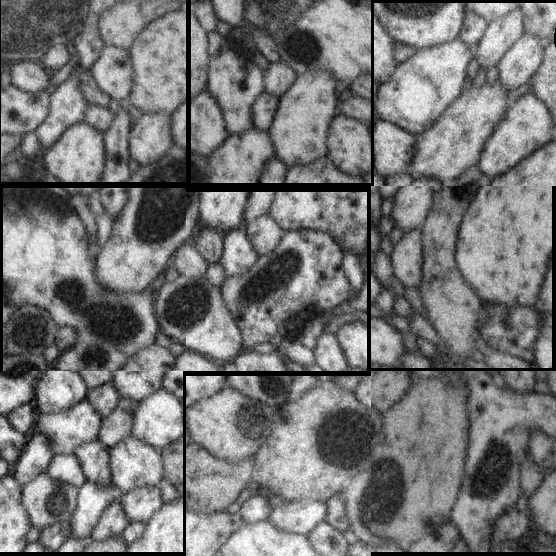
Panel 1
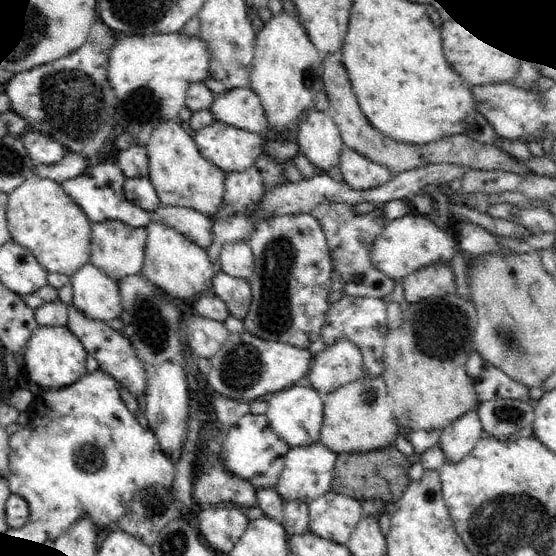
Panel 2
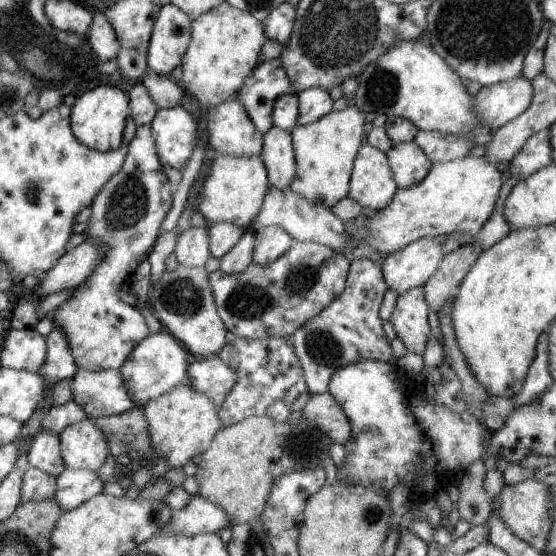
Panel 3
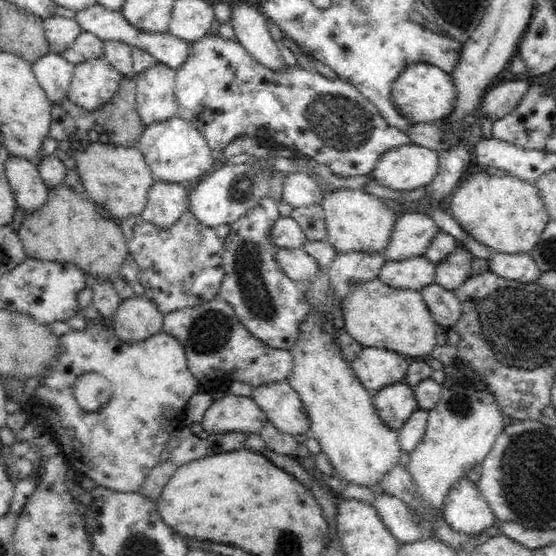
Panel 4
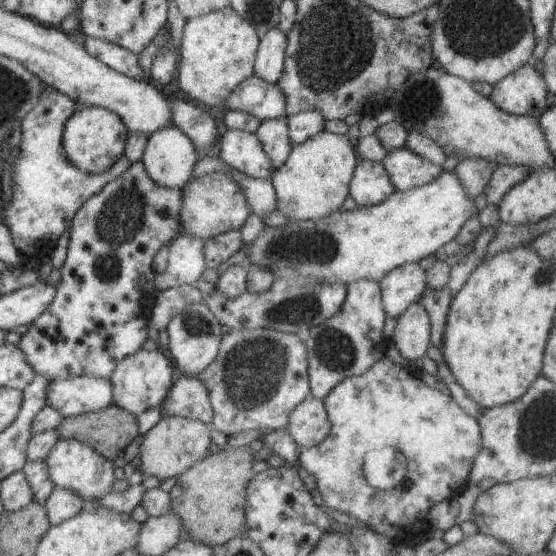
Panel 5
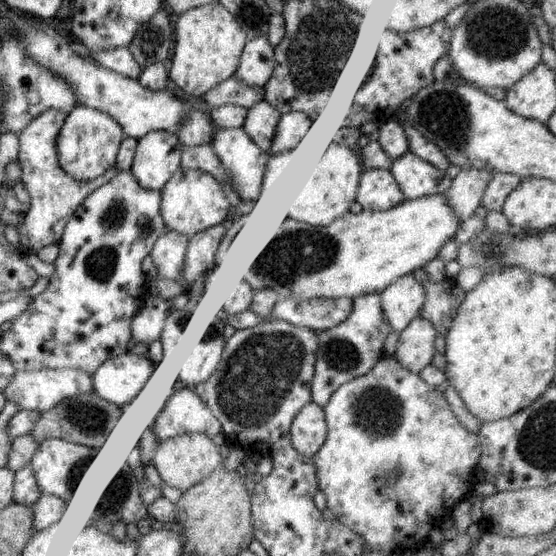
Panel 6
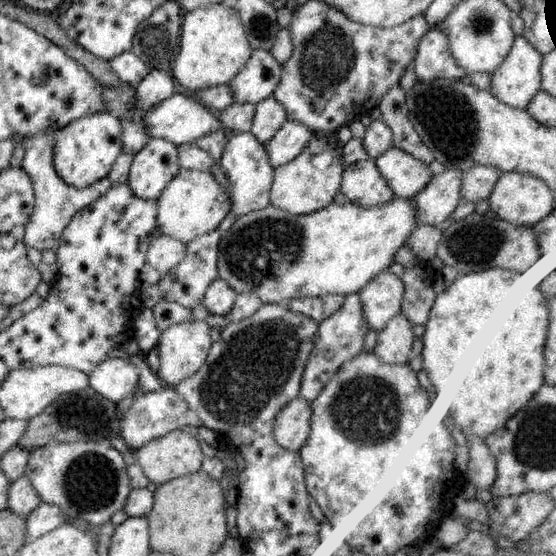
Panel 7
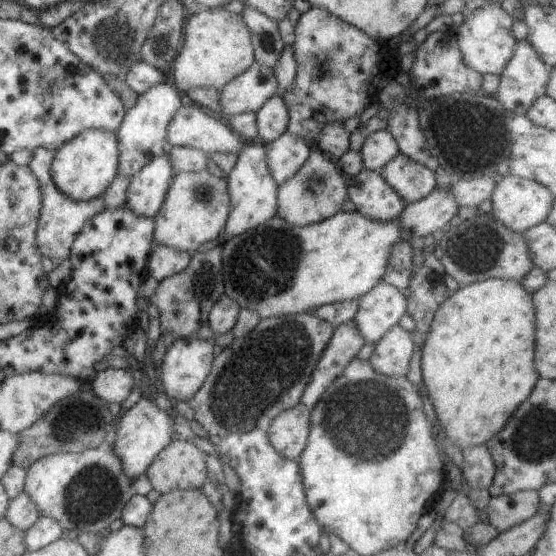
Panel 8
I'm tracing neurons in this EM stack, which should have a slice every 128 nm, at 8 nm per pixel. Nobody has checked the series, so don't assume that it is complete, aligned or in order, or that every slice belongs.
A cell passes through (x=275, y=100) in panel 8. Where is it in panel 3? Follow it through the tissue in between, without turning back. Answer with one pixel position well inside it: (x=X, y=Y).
(x=278, y=152)

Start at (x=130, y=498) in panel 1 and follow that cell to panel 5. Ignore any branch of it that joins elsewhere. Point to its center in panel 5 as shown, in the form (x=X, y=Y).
(x=63, y=505)

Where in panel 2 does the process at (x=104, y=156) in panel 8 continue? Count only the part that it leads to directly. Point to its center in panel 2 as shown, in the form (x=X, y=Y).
(x=55, y=357)

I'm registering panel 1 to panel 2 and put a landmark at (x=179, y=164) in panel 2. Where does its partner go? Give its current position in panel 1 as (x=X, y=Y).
(x=304, y=125)

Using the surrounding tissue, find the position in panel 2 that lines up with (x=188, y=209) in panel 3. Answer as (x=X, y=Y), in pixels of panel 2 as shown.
(x=176, y=327)

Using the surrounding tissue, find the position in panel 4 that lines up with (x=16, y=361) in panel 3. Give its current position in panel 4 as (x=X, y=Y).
(x=188, y=18)

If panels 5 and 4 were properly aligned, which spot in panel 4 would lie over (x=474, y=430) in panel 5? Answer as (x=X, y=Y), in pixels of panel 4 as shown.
(x=131, y=478)

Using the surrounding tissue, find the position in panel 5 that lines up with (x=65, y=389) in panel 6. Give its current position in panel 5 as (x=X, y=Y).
(x=76, y=395)

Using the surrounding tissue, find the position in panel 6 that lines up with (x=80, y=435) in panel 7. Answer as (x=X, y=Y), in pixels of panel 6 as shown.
(x=77, y=435)

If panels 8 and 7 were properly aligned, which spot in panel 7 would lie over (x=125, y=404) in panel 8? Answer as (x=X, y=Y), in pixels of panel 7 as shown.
(x=119, y=398)

